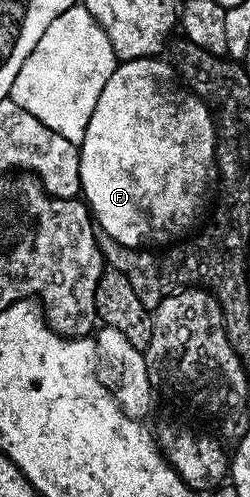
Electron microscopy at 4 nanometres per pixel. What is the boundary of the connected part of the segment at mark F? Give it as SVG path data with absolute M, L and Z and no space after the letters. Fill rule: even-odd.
M153 57L147 59L127 59L114 66L111 77L103 85L99 99L95 101L95 113L91 113L91 121L87 121L85 136L79 144L81 164L81 195L87 204L96 226L107 229L115 241L124 247L138 249L161 249L166 245L176 244L184 240L198 226L197 218L205 207L205 198L210 198L211 184L215 179L215 160L217 157L217 124L213 121L213 113L198 95L193 94L188 87L179 85L175 71L164 58L157 57L157 109L153 109Z

